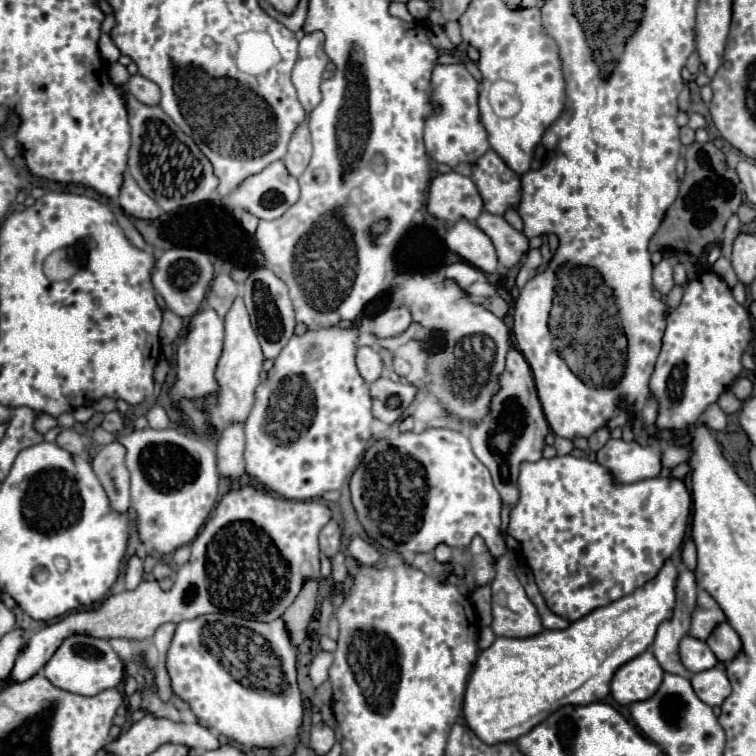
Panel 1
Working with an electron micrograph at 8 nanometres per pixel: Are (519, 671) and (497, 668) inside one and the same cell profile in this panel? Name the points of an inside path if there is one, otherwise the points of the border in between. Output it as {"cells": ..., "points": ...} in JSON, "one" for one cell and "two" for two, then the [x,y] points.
{"cells":"one","points":[[509,667]]}

